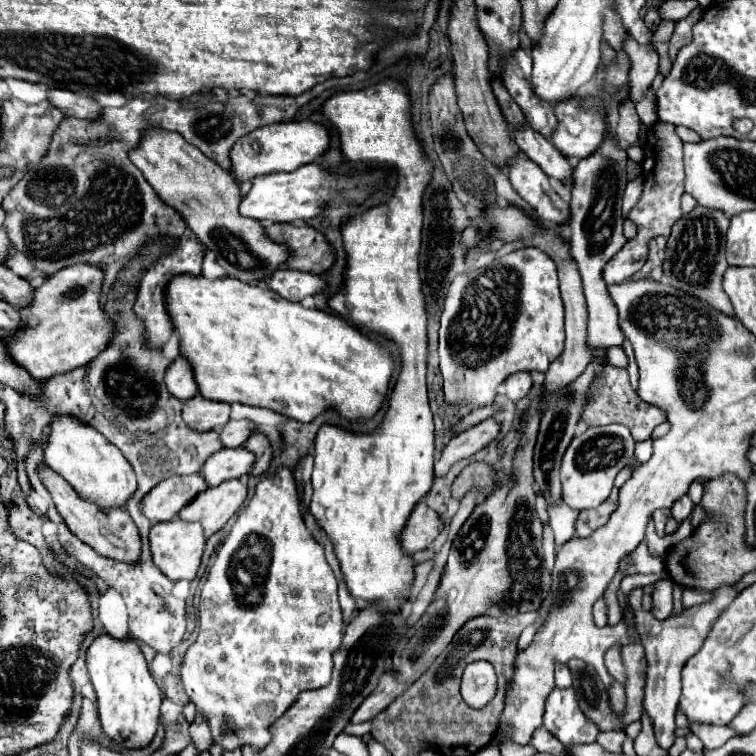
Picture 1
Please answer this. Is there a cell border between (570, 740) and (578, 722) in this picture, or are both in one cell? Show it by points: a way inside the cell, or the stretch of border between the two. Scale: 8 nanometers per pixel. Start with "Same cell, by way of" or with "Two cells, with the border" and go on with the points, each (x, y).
Same cell, by way of (568, 737)

